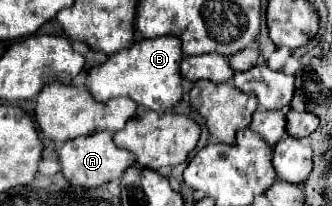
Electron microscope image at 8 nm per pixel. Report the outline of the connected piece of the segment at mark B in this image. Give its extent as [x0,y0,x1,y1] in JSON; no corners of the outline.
[88,37,182,111]

